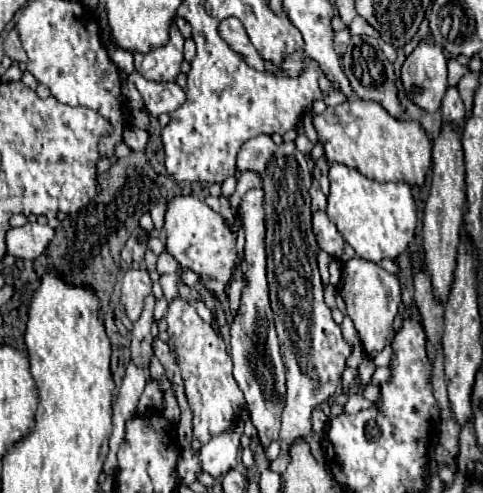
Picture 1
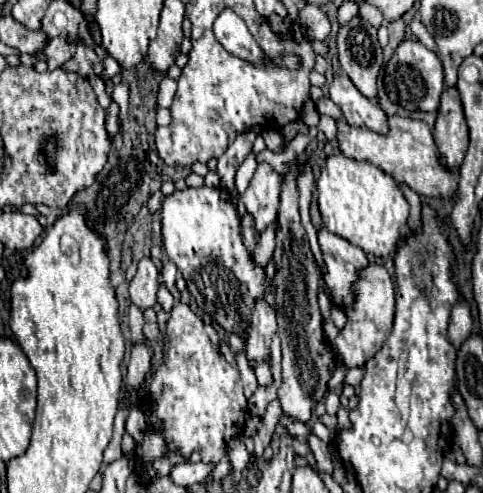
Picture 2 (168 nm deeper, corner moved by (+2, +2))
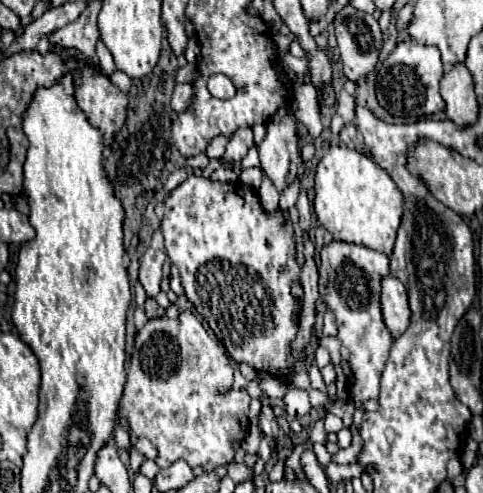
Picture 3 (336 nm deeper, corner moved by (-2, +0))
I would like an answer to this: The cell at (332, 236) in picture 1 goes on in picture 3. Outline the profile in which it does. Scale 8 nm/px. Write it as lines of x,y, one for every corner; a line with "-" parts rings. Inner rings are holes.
332,241
320,251
322,263
328,267
326,303
336,315
338,339
342,343
342,369
348,377
348,393
354,401
378,399
380,375
392,345
390,331
380,311
380,281
390,273
388,257
364,245

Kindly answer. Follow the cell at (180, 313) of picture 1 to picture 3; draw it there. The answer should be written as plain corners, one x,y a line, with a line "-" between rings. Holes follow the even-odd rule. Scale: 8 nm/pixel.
184,311
176,319
152,319
138,331
134,353
130,357
128,381
120,399
120,411
128,421
130,435
146,437
154,443
160,469
170,467
178,459
184,459
190,467
202,465
204,471
212,471
232,461
234,451
240,447
250,427
250,395
244,389
232,387
232,373
234,365
224,347
204,329
192,311

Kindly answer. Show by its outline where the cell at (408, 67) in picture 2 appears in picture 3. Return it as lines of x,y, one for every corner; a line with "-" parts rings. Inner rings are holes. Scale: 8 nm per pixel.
402,41
398,47
390,53
390,57
384,61
378,85
376,85
376,97
378,103
392,113
394,117
410,117
410,119
422,119
426,115
444,111
444,99
440,97
438,83
444,75
440,51
436,47
428,47
416,41

